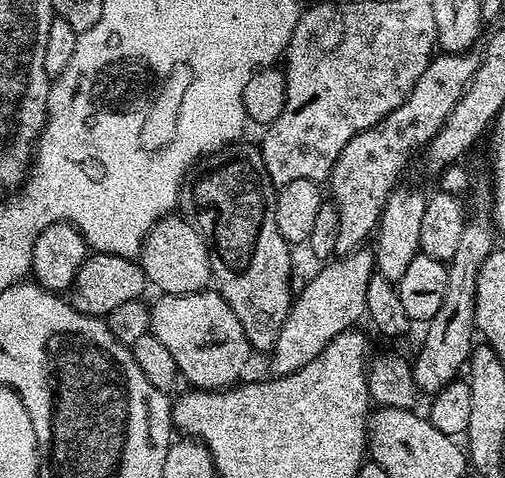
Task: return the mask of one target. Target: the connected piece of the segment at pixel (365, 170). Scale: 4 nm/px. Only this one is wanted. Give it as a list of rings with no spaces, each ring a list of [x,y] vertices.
[[[474,51],[469,53],[439,52],[430,60],[430,65],[424,71],[424,75],[420,75],[420,79],[416,79],[416,87],[412,87],[412,91],[404,99],[404,103],[400,103],[400,107],[396,107],[396,111],[392,111],[387,117],[380,119],[380,123],[357,133],[348,143],[348,147],[344,147],[344,151],[340,151],[340,155],[334,160],[334,166],[328,178],[328,193],[329,196],[330,193],[334,196],[331,197],[332,203],[338,208],[340,215],[340,231],[336,235],[335,254],[353,254],[367,244],[365,241],[369,237],[371,240],[372,234],[377,230],[382,218],[386,201],[391,193],[399,188],[398,176],[405,171],[410,156],[418,148],[419,152],[423,147],[429,145],[448,119],[448,115],[452,115],[452,107],[456,107],[456,103],[460,103],[464,91],[476,75],[479,60],[479,54]]]

